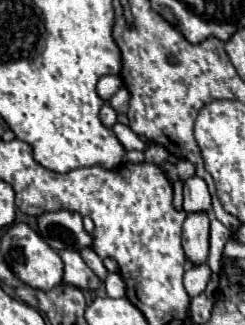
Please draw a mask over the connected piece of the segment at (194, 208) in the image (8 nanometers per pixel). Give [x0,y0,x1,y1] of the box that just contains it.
[184,176,210,214]

